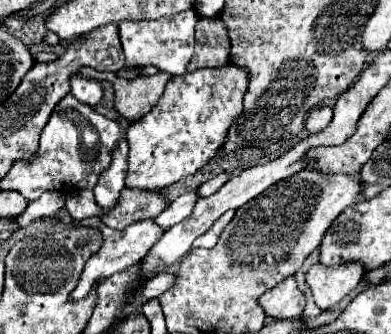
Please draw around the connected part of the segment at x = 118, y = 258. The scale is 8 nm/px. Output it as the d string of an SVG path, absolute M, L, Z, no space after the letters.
M87 218L87 220L79 221L74 219L74 224L99 228L99 232L101 232L101 236L103 236L103 244L101 244L101 248L87 260L87 264L85 264L85 268L83 268L83 274L81 274L81 278L79 278L77 286L75 286L75 290L71 292L71 300L81 300L81 298L85 298L85 296L93 290L93 286L97 286L99 282L103 282L105 278L109 278L109 276L113 276L113 274L117 274L117 272L123 272L123 270L127 270L129 266L137 264L137 262L149 252L149 248L161 238L161 234L163 234L163 230L161 230L159 226L155 226L153 220L135 222L135 224L131 224L131 226L123 228L123 230L113 230L113 228L103 226L103 222L99 222L99 218Z

